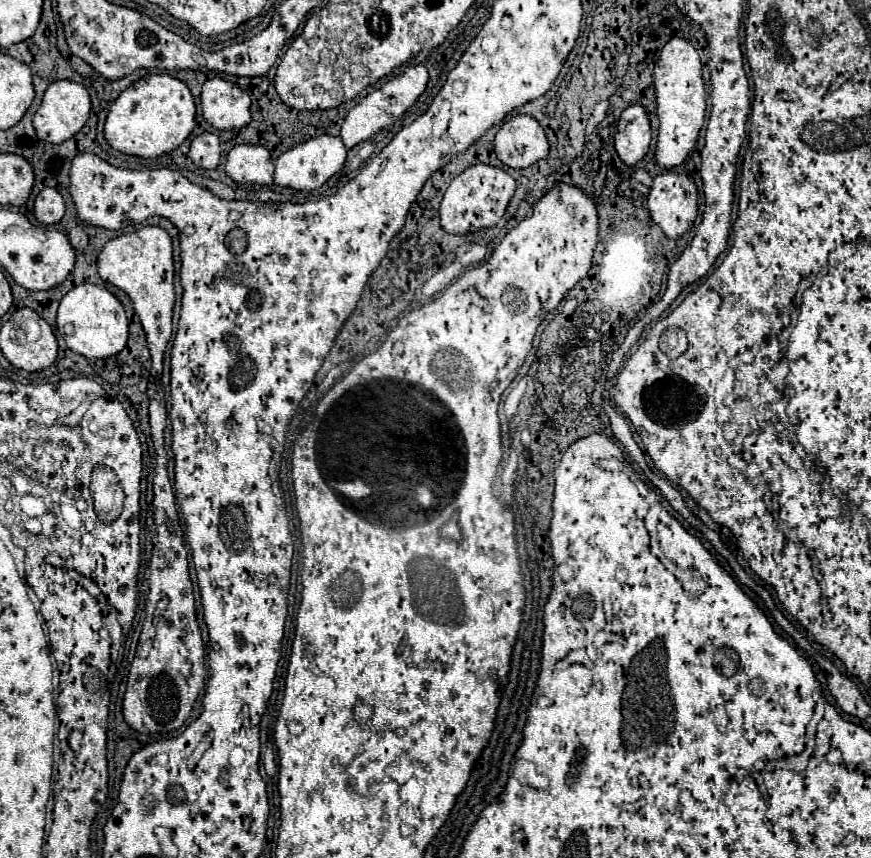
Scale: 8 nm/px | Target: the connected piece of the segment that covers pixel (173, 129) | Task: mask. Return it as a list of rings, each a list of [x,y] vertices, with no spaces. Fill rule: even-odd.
[[[147,74],[133,82],[109,106],[105,120],[105,140],[111,148],[141,156],[157,158],[181,146],[195,128],[195,102],[189,88],[169,74]]]

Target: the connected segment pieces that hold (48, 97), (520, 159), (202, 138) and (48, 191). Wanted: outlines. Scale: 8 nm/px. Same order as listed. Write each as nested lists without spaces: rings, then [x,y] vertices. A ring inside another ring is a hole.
[[[59,80],[59,82],[53,82],[45,90],[43,102],[33,116],[33,128],[41,140],[49,144],[61,144],[73,138],[85,126],[89,118],[89,110],[91,110],[91,100],[89,100],[89,92],[85,90],[85,86],[71,82],[71,80]]]
[[[513,116],[495,136],[495,154],[511,168],[527,168],[549,154],[549,142],[537,120]]]
[[[205,132],[199,134],[189,148],[189,158],[199,166],[207,170],[215,170],[221,160],[221,140],[217,134]]]
[[[43,188],[35,198],[35,218],[43,224],[57,224],[65,214],[65,204],[55,188]]]

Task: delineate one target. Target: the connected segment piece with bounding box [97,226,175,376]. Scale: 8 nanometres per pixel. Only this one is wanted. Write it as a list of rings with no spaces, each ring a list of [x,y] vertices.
[[[145,226],[133,234],[123,234],[109,240],[97,256],[99,276],[121,288],[133,302],[133,310],[141,320],[141,326],[147,336],[147,348],[153,360],[153,376],[161,374],[161,362],[165,346],[171,338],[171,316],[175,304],[173,290],[173,244],[169,234],[159,226]]]

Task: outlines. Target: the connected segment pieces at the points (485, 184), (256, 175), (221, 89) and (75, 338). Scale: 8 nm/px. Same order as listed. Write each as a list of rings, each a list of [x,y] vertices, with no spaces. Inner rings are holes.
[[[489,164],[469,166],[449,184],[449,188],[441,200],[441,206],[439,206],[441,228],[455,236],[463,236],[463,234],[483,230],[483,228],[493,228],[505,214],[505,210],[515,194],[515,188],[517,188],[517,184],[515,184],[513,176],[501,168],[495,168]]]
[[[239,144],[229,150],[225,170],[239,184],[273,184],[275,162],[267,148]]]
[[[209,78],[201,90],[201,108],[205,122],[217,130],[243,128],[251,120],[251,98],[237,84],[223,78]]]
[[[81,284],[69,290],[57,310],[57,328],[63,334],[65,344],[85,358],[109,358],[119,354],[127,344],[127,326],[129,320],[121,302],[103,286]]]

